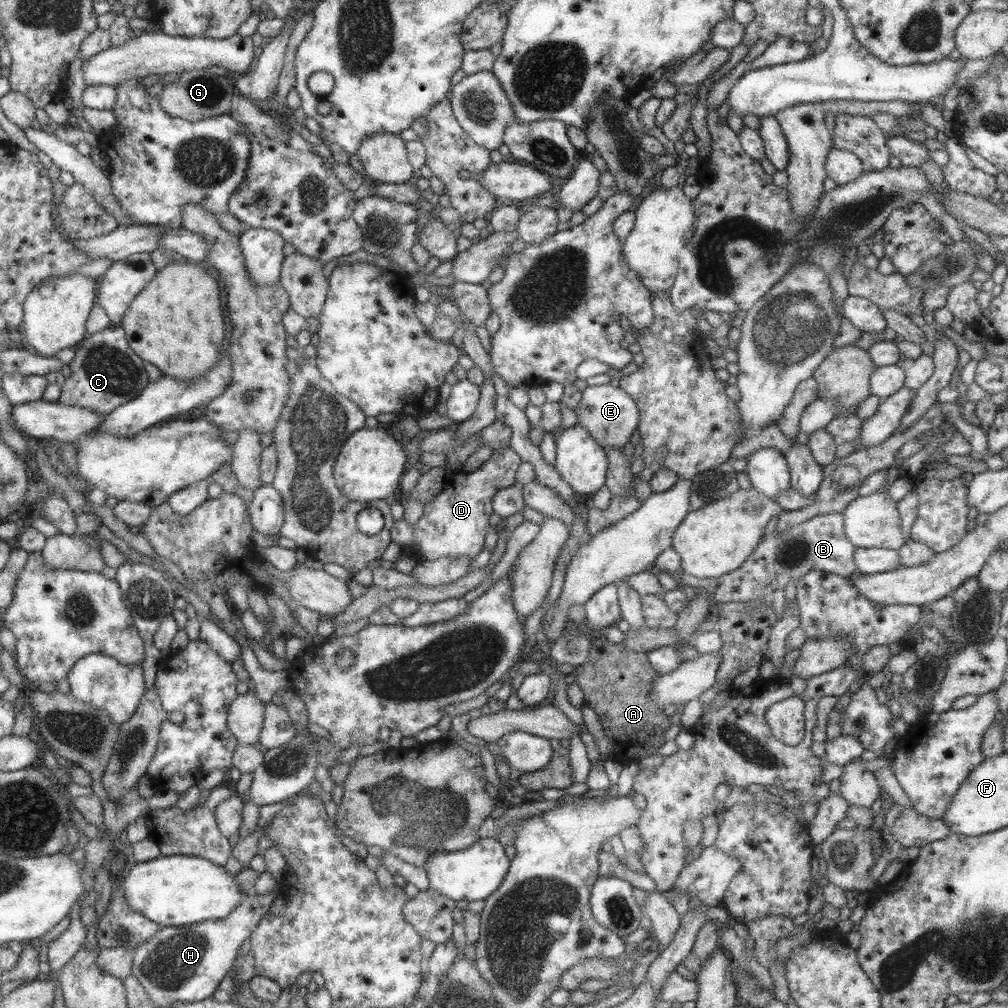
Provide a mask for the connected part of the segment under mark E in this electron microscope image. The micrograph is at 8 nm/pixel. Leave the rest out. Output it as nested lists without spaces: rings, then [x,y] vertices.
[[[607,384],[587,386],[580,392],[576,408],[575,425],[587,430],[587,434],[603,449],[603,446],[621,446],[628,442],[638,424],[639,414],[633,400],[621,388]]]

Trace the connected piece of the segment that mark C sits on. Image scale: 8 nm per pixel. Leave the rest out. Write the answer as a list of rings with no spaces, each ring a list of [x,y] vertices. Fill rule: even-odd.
[[[111,324],[100,332],[86,334],[83,340],[76,344],[74,352],[75,357],[68,365],[71,375],[65,378],[60,387],[57,404],[81,406],[105,416],[125,402],[135,399],[135,396],[147,387],[148,379],[143,360],[131,351],[124,330],[119,325]]]

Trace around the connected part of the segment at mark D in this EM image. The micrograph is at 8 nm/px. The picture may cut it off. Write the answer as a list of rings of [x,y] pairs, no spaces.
[[[511,447],[493,449],[490,458],[474,472],[469,474],[448,474],[449,484],[443,486],[443,490],[429,502],[422,506],[422,514],[419,520],[409,526],[405,520],[399,519],[390,527],[390,541],[409,550],[409,547],[417,547],[417,554],[421,560],[432,561],[441,556],[465,556],[474,557],[483,548],[483,538],[488,530],[489,515],[493,495],[500,489],[515,484],[515,474],[520,466],[520,457]]]

